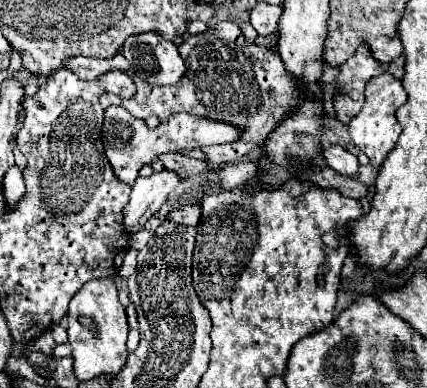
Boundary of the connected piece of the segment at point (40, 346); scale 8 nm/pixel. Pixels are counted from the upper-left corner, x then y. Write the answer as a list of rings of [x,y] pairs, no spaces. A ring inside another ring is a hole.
[[[44,332],[40,338],[36,338],[36,340],[32,340],[30,344],[24,346],[22,356],[28,356],[28,354],[32,354],[32,352],[42,352],[42,354],[46,354],[46,356],[52,356],[54,348],[56,348],[56,342],[54,342],[52,334],[50,334],[50,332]]]

